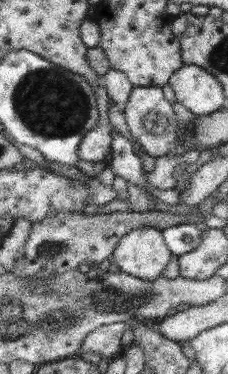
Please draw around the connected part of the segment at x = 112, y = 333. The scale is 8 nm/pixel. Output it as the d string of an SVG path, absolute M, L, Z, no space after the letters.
M115 322L95 328L84 338L78 353L88 351L97 353L100 358L112 358L120 348L120 336L125 327L127 327L125 322Z

